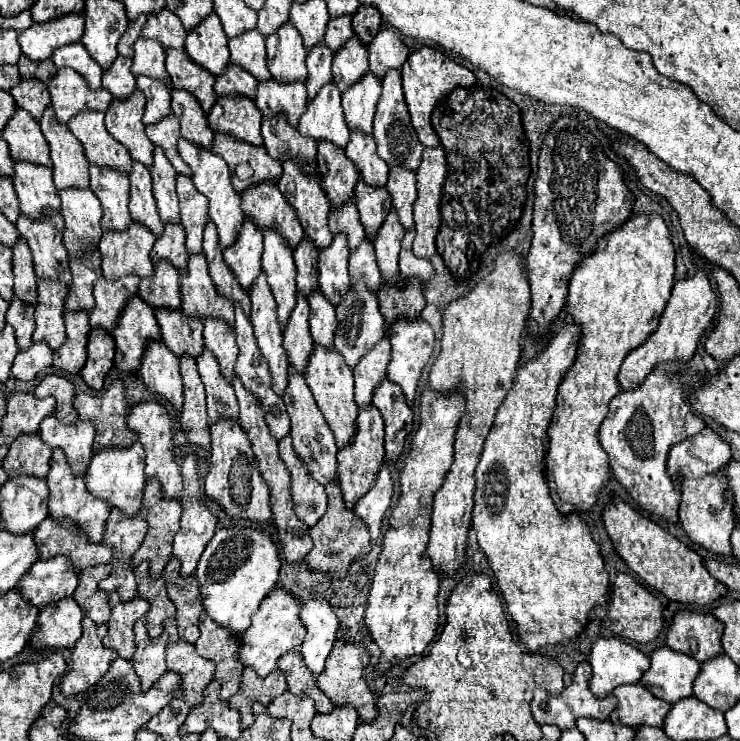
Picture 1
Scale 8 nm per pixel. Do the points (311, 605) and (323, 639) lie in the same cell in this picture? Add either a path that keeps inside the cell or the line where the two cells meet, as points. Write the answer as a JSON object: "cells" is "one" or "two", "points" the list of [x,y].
{"cells":"one","points":[[316,622]]}

